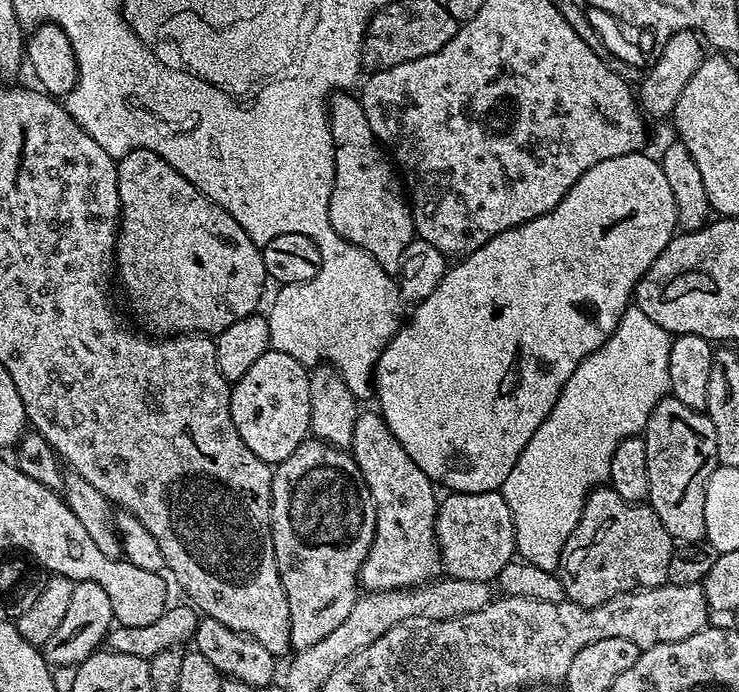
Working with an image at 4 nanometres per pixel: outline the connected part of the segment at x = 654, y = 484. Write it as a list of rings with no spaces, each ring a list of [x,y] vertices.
[[[665,396],[648,419],[643,430],[646,466],[650,470],[650,490],[647,503],[662,518],[662,526],[673,541],[694,544],[705,539],[705,503],[707,482],[718,467],[714,446],[714,422],[707,411],[699,412]]]

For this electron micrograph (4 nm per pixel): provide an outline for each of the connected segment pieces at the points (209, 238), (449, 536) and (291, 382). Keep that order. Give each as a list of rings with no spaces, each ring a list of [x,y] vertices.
[[[134,148],[127,152],[119,157],[116,173],[120,230],[116,234],[114,272],[120,275],[121,286],[149,333],[164,338],[190,332],[219,334],[226,326],[238,322],[238,318],[246,318],[259,309],[256,307],[266,285],[262,254],[230,213],[182,178],[154,150]]]
[[[503,491],[494,492],[448,492],[439,501],[436,510],[436,545],[440,547],[440,563],[443,571],[454,578],[466,578],[470,582],[492,582],[514,560],[516,531],[510,506]]]
[[[269,351],[242,374],[240,380],[231,385],[232,397],[230,398],[230,414],[242,442],[254,450],[254,454],[259,460],[264,460],[270,466],[280,464],[298,446],[303,440],[309,439],[310,436],[310,382],[308,381],[310,372],[305,365],[299,362],[290,354]]]

